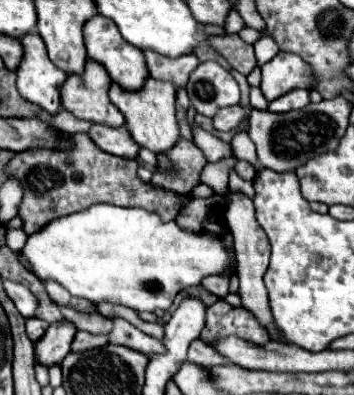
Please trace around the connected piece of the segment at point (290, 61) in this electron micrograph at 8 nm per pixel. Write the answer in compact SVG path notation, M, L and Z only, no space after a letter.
M279 52L273 60L261 66L261 74L261 92L269 102L297 88L315 88L315 74L309 64L291 52Z

